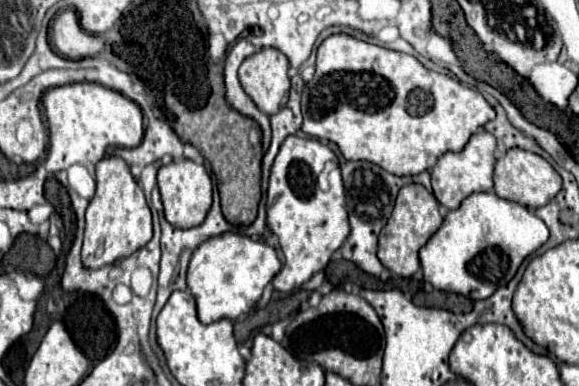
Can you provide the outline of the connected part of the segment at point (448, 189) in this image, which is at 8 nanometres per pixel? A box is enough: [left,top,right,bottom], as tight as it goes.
[431,130,495,210]

